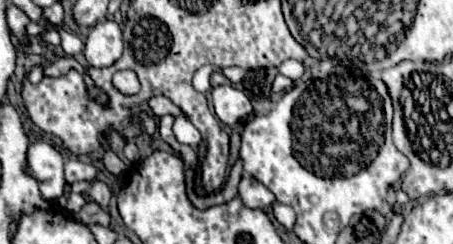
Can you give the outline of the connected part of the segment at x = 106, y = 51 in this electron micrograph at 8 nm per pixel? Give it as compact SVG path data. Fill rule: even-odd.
M107 19L97 23L85 43L85 59L91 67L111 67L123 53L121 27Z

